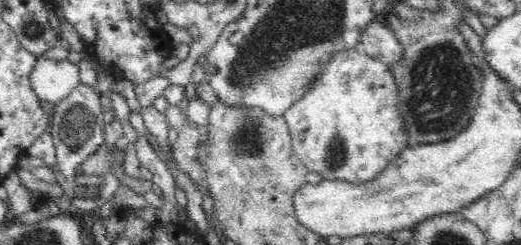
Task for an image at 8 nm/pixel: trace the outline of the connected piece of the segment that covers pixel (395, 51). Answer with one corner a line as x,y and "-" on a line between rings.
383,19
372,22
362,34
361,43
370,57
379,59
393,68
405,58
405,49

